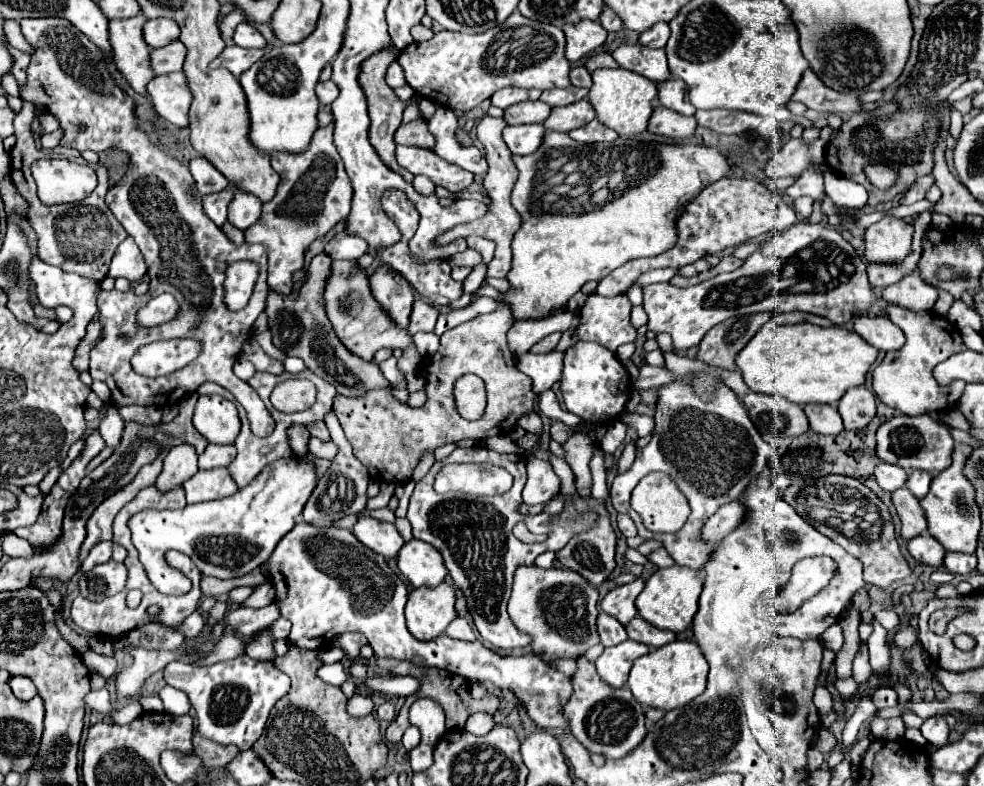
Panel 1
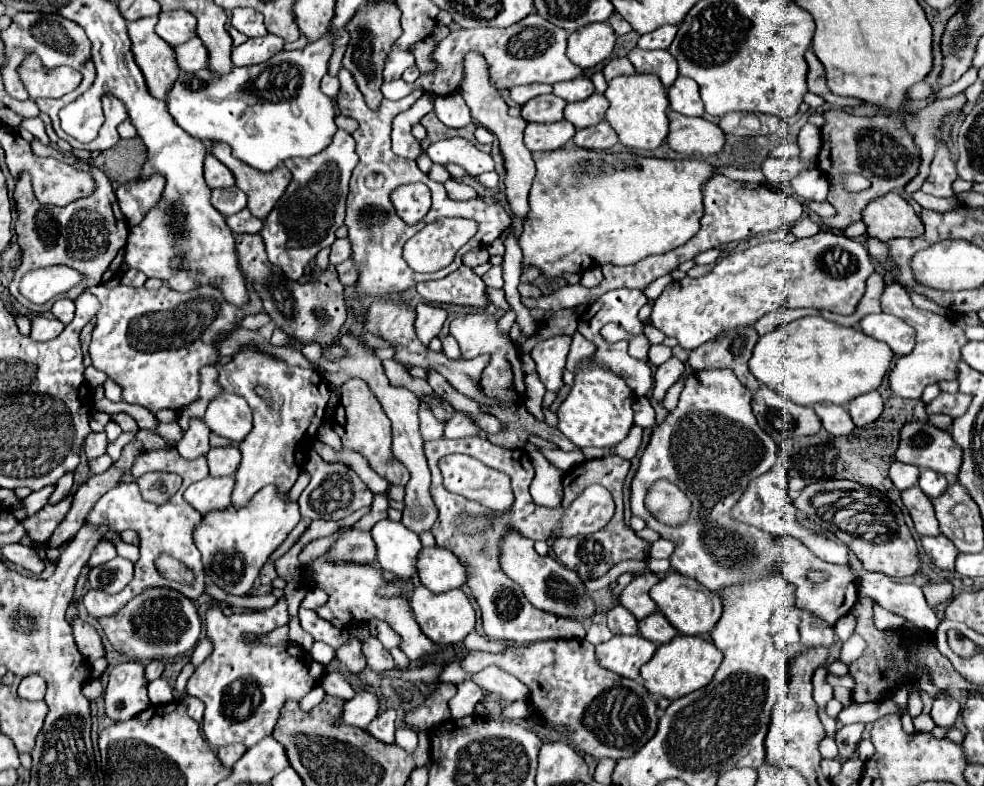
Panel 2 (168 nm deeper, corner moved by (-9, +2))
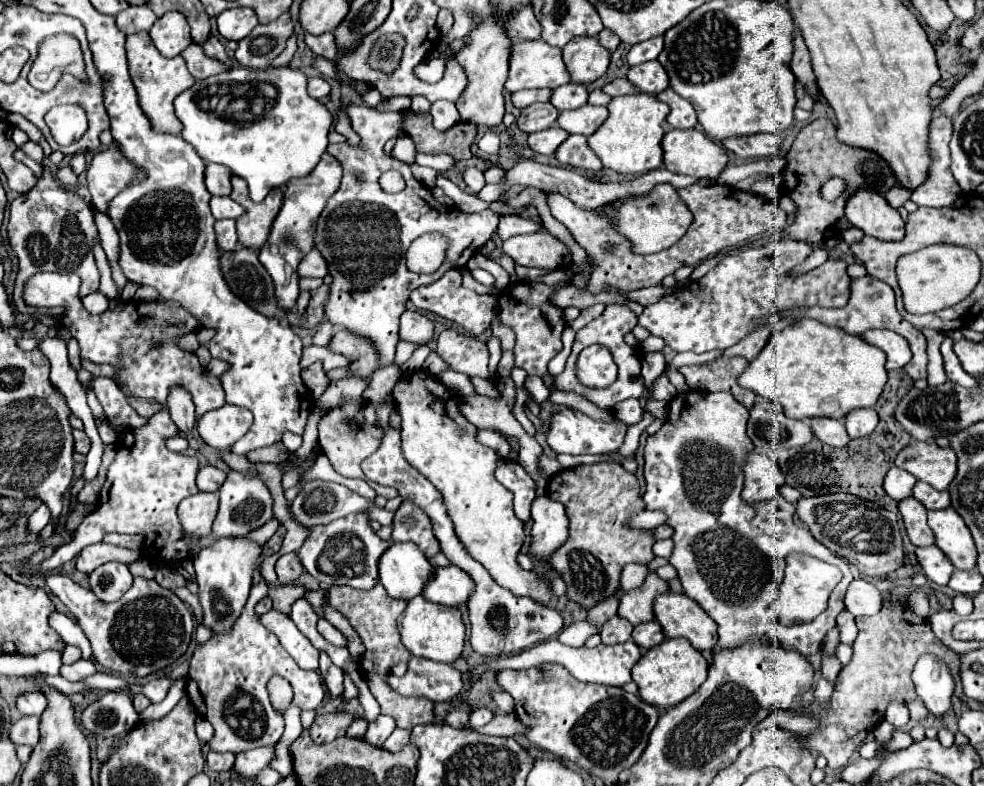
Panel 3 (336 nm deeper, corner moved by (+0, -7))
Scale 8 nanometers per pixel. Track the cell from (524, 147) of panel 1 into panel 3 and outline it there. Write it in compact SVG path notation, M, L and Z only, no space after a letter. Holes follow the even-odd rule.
M552 126L550 130L544 132L534 132L528 136L528 146L536 152L536 154L544 154L544 156L552 156L558 146L568 138L570 134L566 130L562 130L560 126Z

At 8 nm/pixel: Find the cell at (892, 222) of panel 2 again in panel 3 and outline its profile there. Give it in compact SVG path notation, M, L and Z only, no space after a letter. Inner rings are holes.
M858 190L846 204L846 218L866 236L876 240L902 240L904 220L878 192Z

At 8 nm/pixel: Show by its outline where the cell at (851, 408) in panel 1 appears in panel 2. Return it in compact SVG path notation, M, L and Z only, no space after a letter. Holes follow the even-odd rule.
M877 391L859 395L857 399L853 399L849 403L849 413L857 427L865 427L865 425L877 421L879 415L883 413L883 399Z

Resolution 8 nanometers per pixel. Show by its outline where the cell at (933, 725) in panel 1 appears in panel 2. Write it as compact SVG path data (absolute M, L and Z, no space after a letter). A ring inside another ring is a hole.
M941 691L941 693L937 693L937 699L933 703L931 717L941 727L953 727L957 715L959 715L959 709L961 709L959 703L953 697L949 697L945 691Z

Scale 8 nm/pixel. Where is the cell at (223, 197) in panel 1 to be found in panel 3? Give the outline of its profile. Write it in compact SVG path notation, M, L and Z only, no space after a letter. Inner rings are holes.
M212 196L210 208L212 208L212 216L216 220L222 220L222 218L240 218L244 214L244 208L240 204L236 204L228 196Z

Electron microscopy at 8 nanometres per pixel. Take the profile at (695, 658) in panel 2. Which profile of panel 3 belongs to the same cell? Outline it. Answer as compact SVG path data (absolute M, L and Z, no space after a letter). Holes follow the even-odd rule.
M666 638L662 644L644 652L638 664L632 668L632 680L636 682L640 696L644 702L652 706L676 706L688 696L692 696L708 676L708 662L706 658L692 648L686 638Z

